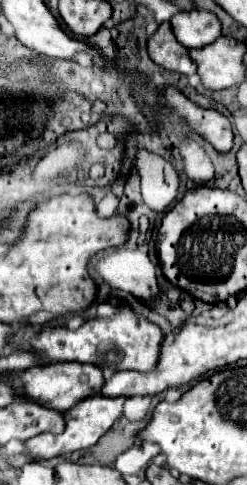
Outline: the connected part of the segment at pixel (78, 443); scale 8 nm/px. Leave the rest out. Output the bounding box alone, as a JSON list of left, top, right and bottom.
[25,396,125,460]

